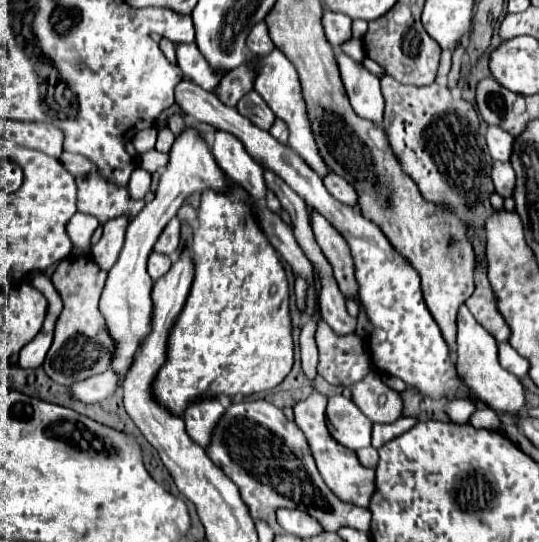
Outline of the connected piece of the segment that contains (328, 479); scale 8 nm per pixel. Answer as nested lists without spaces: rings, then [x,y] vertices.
[[[314,392],[308,400],[302,400],[294,406],[294,414],[296,414],[296,424],[298,428],[304,432],[308,446],[312,450],[314,462],[318,466],[318,472],[322,476],[322,480],[326,482],[326,486],[342,500],[348,504],[356,504],[356,506],[368,506],[370,496],[374,494],[374,470],[364,468],[356,456],[356,452],[344,448],[342,444],[338,444],[328,428],[326,428],[326,396]]]

